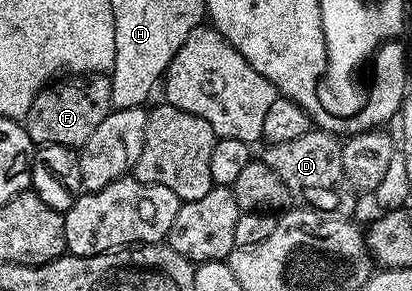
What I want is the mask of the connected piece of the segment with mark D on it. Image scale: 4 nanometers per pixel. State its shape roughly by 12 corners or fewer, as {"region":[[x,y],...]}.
{"region":[[311,129],[268,144],[263,162],[298,204],[349,217],[334,132]]}

